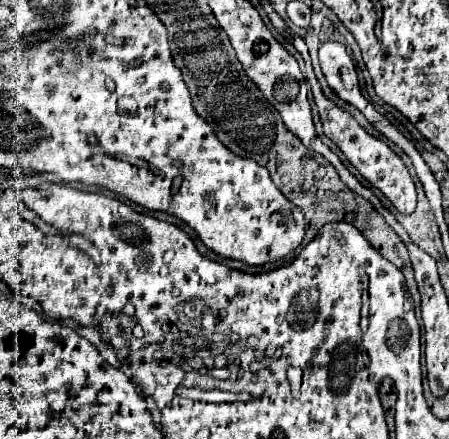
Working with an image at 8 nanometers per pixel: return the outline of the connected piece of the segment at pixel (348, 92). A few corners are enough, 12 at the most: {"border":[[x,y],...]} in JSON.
{"border":[[344,44],[320,46],[320,68],[338,98],[372,124],[380,114],[362,96]]}

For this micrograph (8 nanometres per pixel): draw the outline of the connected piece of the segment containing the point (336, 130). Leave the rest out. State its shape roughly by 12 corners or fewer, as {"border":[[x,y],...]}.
{"border":[[332,104],[324,134],[402,214],[416,186],[388,144]]}

